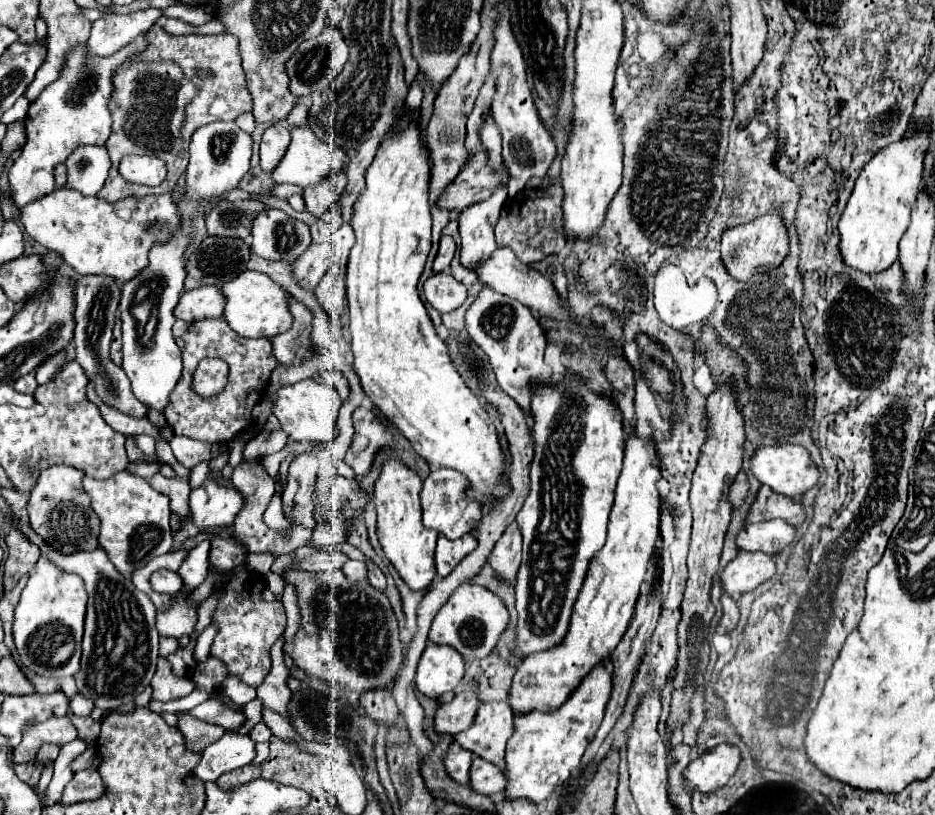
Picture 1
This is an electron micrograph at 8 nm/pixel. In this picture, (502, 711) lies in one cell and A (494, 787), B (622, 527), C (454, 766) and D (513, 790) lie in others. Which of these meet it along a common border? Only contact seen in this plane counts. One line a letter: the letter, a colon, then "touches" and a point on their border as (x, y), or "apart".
A: touches (489, 761)
B: touches (510, 706)
C: touches (464, 748)
D: touches (508, 740)

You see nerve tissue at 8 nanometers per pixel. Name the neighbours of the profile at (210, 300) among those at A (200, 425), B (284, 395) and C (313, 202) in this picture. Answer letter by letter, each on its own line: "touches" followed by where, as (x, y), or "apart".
A: touches (207, 318)
B: apart
C: apart

